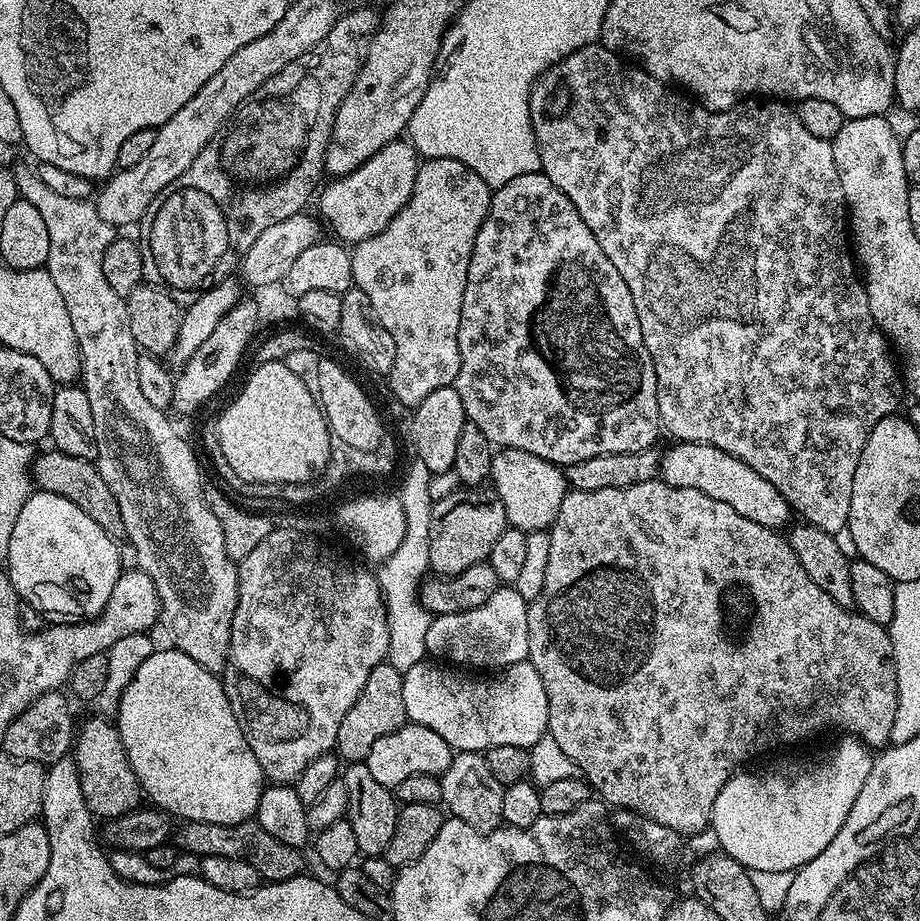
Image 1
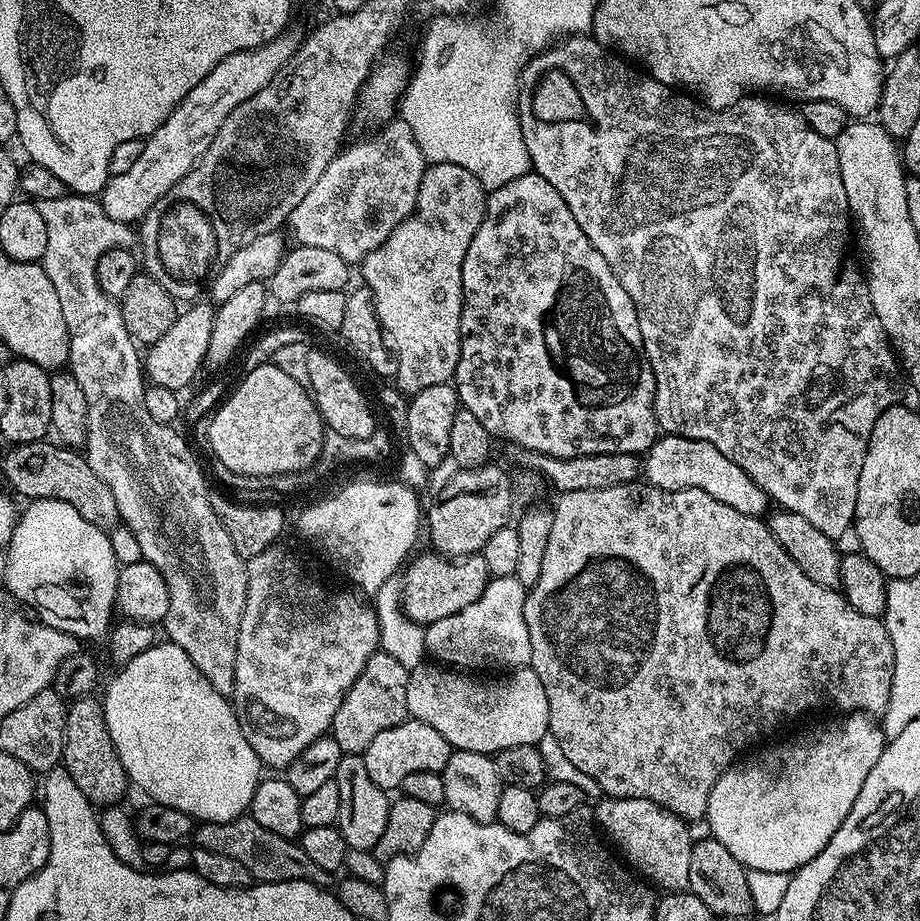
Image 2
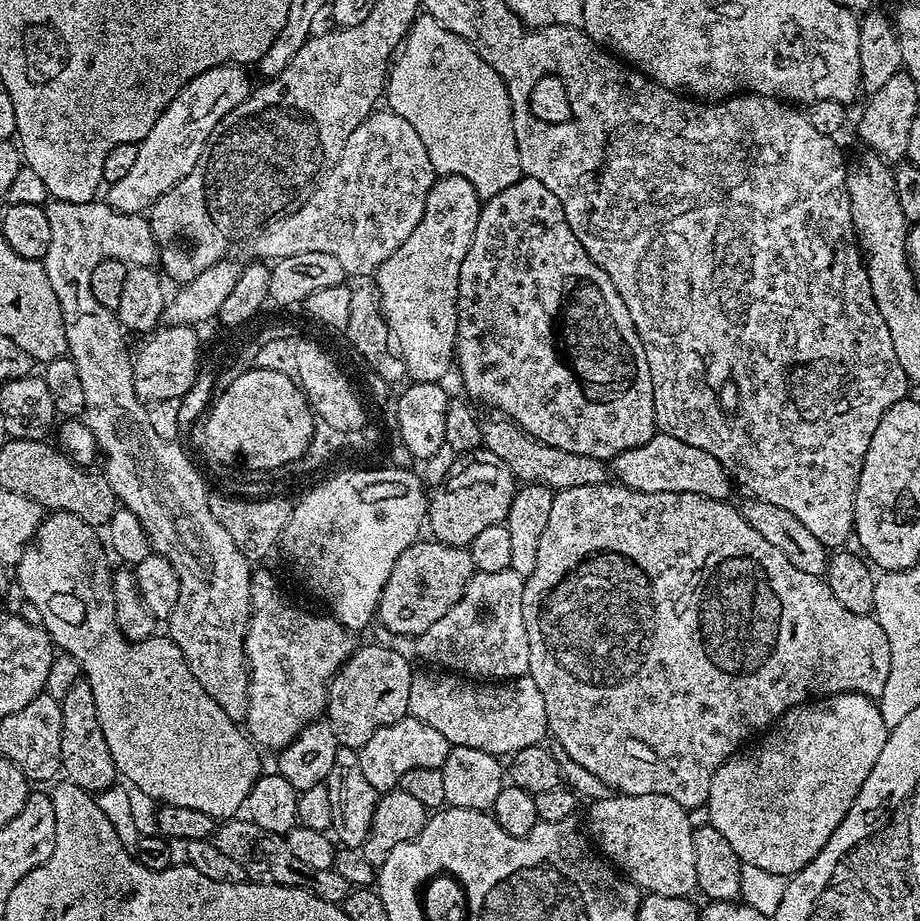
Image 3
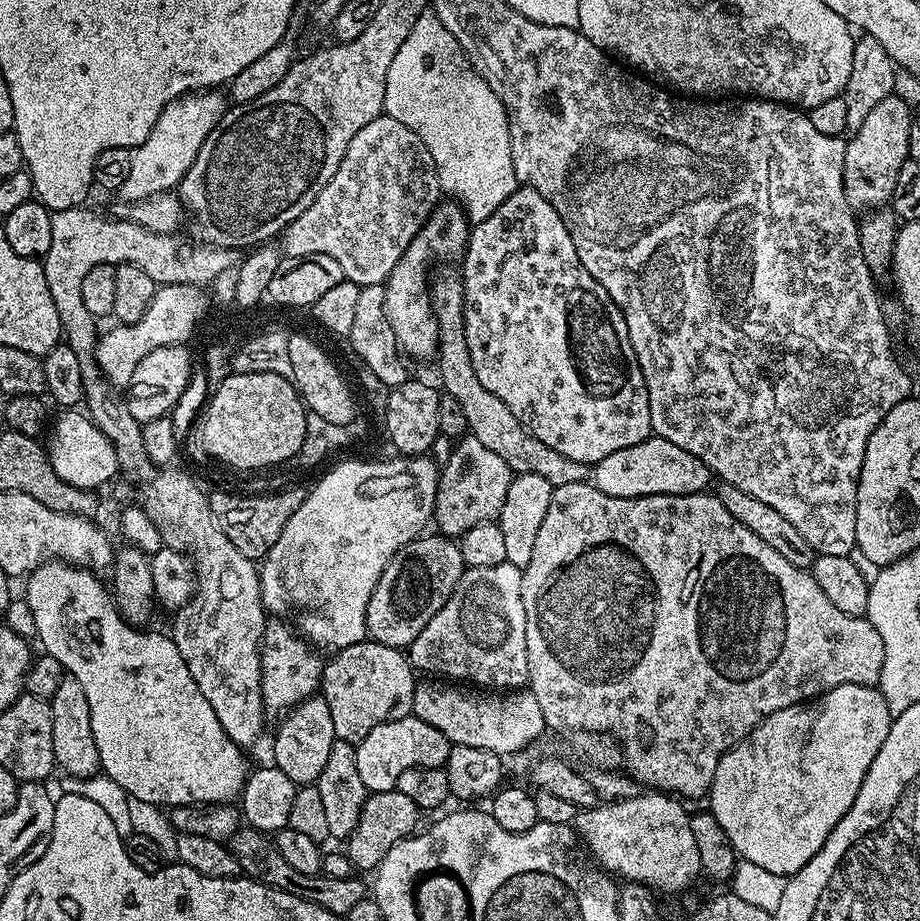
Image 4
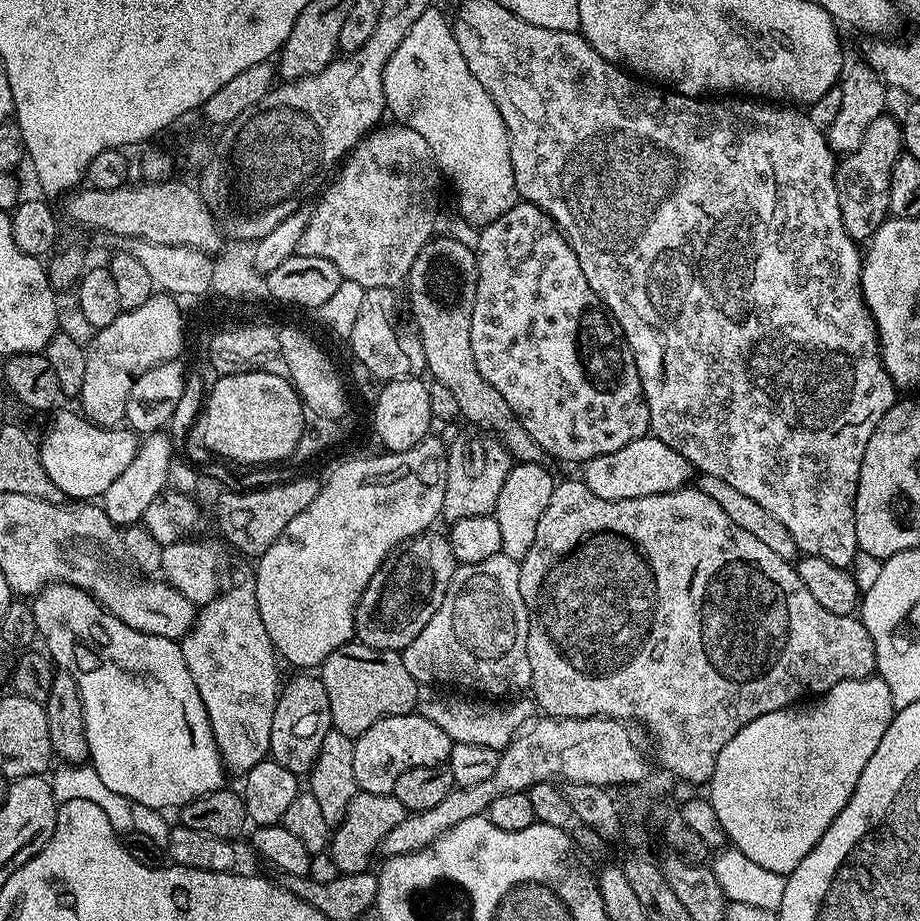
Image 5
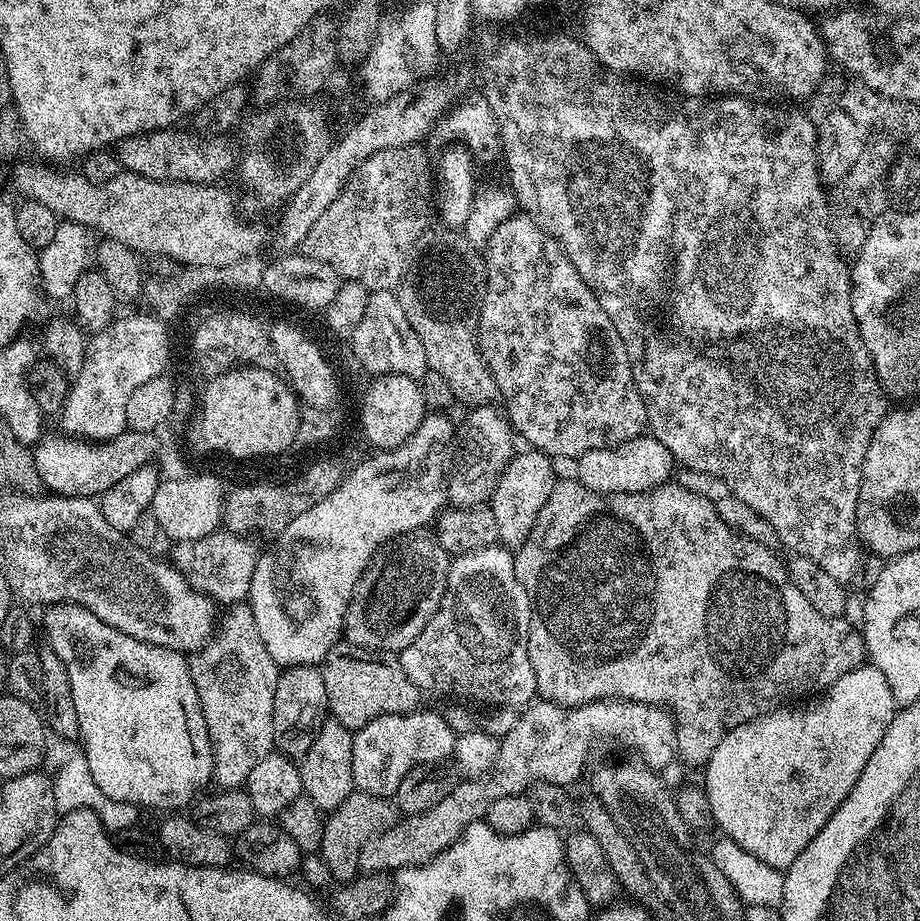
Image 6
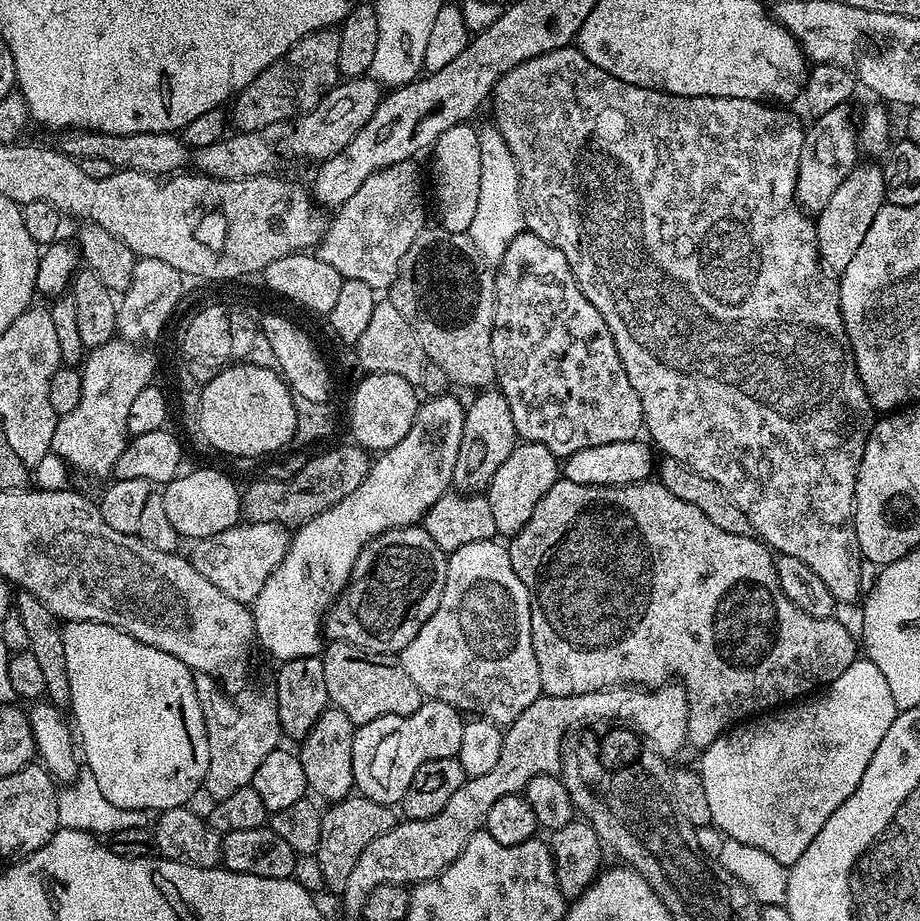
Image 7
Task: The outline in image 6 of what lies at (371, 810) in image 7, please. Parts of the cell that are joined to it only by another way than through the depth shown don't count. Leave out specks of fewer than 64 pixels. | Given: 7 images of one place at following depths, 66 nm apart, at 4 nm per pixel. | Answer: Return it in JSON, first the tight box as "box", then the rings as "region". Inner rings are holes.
{"box":[318,790,401,882],"region":[[[354,790],[350,798],[342,802],[342,806],[327,813],[322,830],[322,846],[318,854],[326,862],[333,881],[347,882],[356,879],[360,872],[362,846],[366,846],[366,842],[370,842],[378,834],[390,830],[390,826],[397,824],[401,818],[400,809],[391,799],[359,790]]]}

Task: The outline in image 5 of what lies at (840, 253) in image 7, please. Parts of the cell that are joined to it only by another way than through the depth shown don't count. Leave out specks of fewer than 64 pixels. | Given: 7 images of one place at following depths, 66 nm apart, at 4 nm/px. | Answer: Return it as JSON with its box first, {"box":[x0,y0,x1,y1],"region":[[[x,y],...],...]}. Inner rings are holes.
{"box":[836,114,904,242],"region":[[[891,114],[879,116],[874,122],[870,122],[870,130],[862,138],[856,152],[849,152],[839,161],[836,174],[836,189],[838,190],[838,202],[842,210],[842,222],[846,226],[846,234],[857,242],[867,242],[878,230],[878,226],[889,215],[888,195],[890,194],[890,174],[894,170],[894,162],[902,154],[904,147],[904,135],[900,133],[901,121],[896,120]]]}

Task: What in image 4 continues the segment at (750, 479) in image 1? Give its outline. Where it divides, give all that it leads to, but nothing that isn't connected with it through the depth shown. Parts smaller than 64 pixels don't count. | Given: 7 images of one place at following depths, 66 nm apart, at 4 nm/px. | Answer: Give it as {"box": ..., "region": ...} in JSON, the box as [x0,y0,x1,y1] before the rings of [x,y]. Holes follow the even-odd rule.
{"box":[590,434,714,498],"region":[[[655,434],[634,446],[626,446],[626,450],[614,450],[614,454],[602,458],[590,472],[591,483],[596,485],[602,494],[610,494],[614,498],[638,498],[639,496],[681,496],[705,491],[708,483],[714,480],[712,471],[706,467],[690,450],[682,450],[682,446],[674,446],[674,442],[666,442],[666,438]]]}

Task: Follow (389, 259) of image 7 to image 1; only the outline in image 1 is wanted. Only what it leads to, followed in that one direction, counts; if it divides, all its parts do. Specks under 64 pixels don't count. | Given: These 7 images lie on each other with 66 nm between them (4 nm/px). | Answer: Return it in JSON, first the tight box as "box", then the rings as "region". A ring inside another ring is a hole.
{"box":[316,139,419,244],"region":[[[399,139],[394,143],[388,143],[377,154],[367,159],[362,166],[348,175],[335,177],[328,182],[330,184],[324,190],[322,188],[319,191],[316,203],[318,202],[318,208],[325,220],[323,223],[326,226],[328,224],[334,232],[332,234],[346,244],[357,244],[380,233],[393,220],[394,214],[409,200],[419,165],[419,155],[409,141]]]}

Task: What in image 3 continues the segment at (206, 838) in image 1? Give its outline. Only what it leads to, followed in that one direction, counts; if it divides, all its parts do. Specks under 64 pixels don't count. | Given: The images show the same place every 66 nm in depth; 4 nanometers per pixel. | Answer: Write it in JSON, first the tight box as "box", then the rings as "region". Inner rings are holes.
{"box":[210,818,350,905],"region":[[[228,818],[217,823],[216,831],[210,837],[216,849],[226,854],[232,861],[242,866],[245,877],[253,884],[281,884],[287,888],[305,888],[318,898],[331,904],[343,905],[348,897],[350,886],[346,878],[340,877],[335,870],[314,870],[296,857],[290,850],[284,836],[274,834],[270,830],[262,830],[253,820],[247,818]]]}

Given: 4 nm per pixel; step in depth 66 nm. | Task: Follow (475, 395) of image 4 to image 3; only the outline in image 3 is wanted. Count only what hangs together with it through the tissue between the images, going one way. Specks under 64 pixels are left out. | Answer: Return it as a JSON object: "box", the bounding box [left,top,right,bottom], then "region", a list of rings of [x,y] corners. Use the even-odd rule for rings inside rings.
{"box":[480,418,610,493],"region":[[[507,418],[484,420],[480,425],[480,442],[490,454],[502,458],[510,466],[513,476],[524,484],[537,484],[551,488],[553,493],[574,490],[574,486],[598,486],[610,476],[610,468],[605,461],[590,458],[590,454],[570,454],[570,450],[558,450],[558,446],[546,446],[530,434],[526,434]]]}

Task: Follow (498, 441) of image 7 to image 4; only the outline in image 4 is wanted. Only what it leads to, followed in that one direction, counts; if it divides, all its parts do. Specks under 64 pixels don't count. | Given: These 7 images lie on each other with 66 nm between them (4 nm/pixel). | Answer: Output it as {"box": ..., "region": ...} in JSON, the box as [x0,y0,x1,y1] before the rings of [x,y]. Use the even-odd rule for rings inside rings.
{"box":[434,435,513,538],"region":[[[465,435],[455,445],[440,474],[434,513],[434,524],[440,527],[437,528],[439,535],[459,538],[466,534],[466,530],[474,530],[474,526],[493,523],[506,502],[506,490],[510,490],[513,475],[510,466],[506,466],[498,454],[482,446],[478,438]]]}

